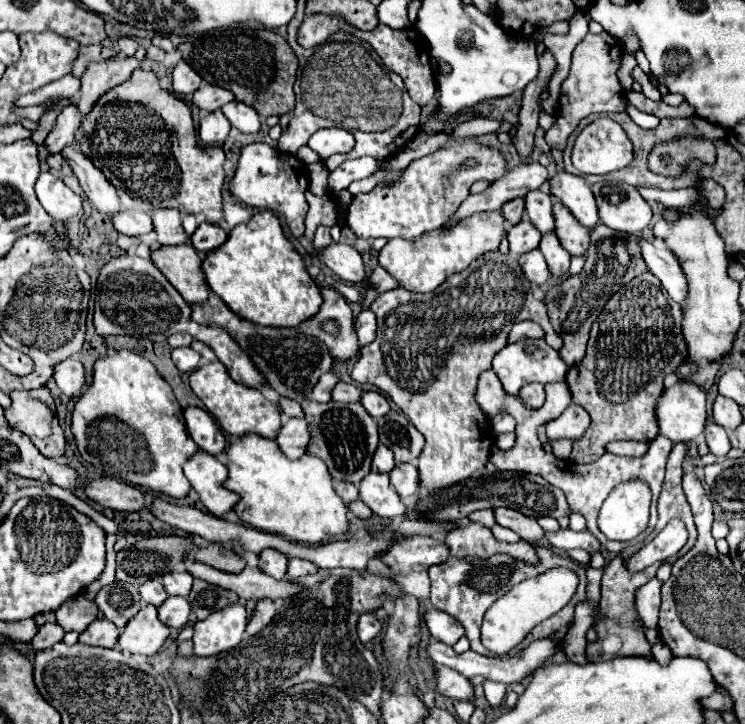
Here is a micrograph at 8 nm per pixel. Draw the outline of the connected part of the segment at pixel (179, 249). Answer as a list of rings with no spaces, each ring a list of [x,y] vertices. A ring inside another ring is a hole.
[[[189,243],[163,245],[151,251],[151,261],[187,303],[201,303],[209,297],[201,271],[201,257]]]

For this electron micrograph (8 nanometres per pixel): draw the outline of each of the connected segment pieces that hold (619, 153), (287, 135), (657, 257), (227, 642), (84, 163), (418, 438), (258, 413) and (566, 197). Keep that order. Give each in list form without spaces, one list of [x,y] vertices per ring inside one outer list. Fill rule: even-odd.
[[[601,117],[591,125],[587,125],[575,139],[573,153],[571,153],[575,169],[581,173],[591,173],[591,175],[607,175],[611,171],[627,167],[627,163],[633,161],[633,145],[625,131],[609,117]]]
[[[297,75],[294,83],[296,96],[295,109],[281,117],[283,135],[279,137],[279,149],[289,155],[297,155],[297,149],[307,143],[307,139],[321,127],[329,127],[329,121],[323,121],[321,117],[315,117],[309,113],[309,109],[301,101],[301,76]]]
[[[639,239],[639,249],[649,271],[663,283],[671,299],[681,303],[685,299],[685,277],[681,275],[681,265],[667,247],[655,247],[653,243]]]
[[[241,601],[209,613],[207,619],[197,621],[193,625],[195,629],[193,653],[199,657],[209,657],[239,645],[245,625],[247,625],[247,611]]]
[[[67,145],[63,149],[63,157],[73,169],[75,177],[79,179],[79,185],[83,193],[87,195],[89,203],[99,209],[105,215],[113,215],[119,211],[119,199],[115,193],[115,187],[105,179],[105,175],[81,153],[79,147]]]
[[[391,411],[377,423],[379,423],[379,439],[395,453],[395,463],[417,461],[425,439],[403,413]]]
[[[211,361],[201,365],[199,369],[195,369],[189,377],[189,385],[193,389],[193,393],[205,403],[207,411],[215,417],[215,421],[219,423],[219,427],[235,437],[241,437],[245,433],[257,433],[261,437],[269,437],[275,439],[279,427],[281,427],[281,413],[279,409],[269,403],[259,389],[251,389],[247,385],[235,383],[225,365],[221,361]]]
[[[559,171],[549,179],[549,185],[551,185],[551,195],[559,199],[587,229],[591,229],[597,223],[599,215],[597,215],[595,197],[591,193],[589,183],[583,177]]]

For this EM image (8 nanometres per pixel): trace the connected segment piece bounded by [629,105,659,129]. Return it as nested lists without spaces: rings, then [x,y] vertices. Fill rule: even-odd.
[[[629,105],[629,115],[631,115],[644,129],[654,129],[659,125],[659,119],[657,119],[655,115],[641,113],[641,111],[637,111],[633,105]]]

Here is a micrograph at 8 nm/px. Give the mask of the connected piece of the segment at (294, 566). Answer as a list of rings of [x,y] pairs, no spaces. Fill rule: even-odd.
[[[291,559],[288,564],[287,574],[291,577],[303,577],[303,575],[315,575],[317,573],[317,565],[313,565],[311,561],[305,559]]]

